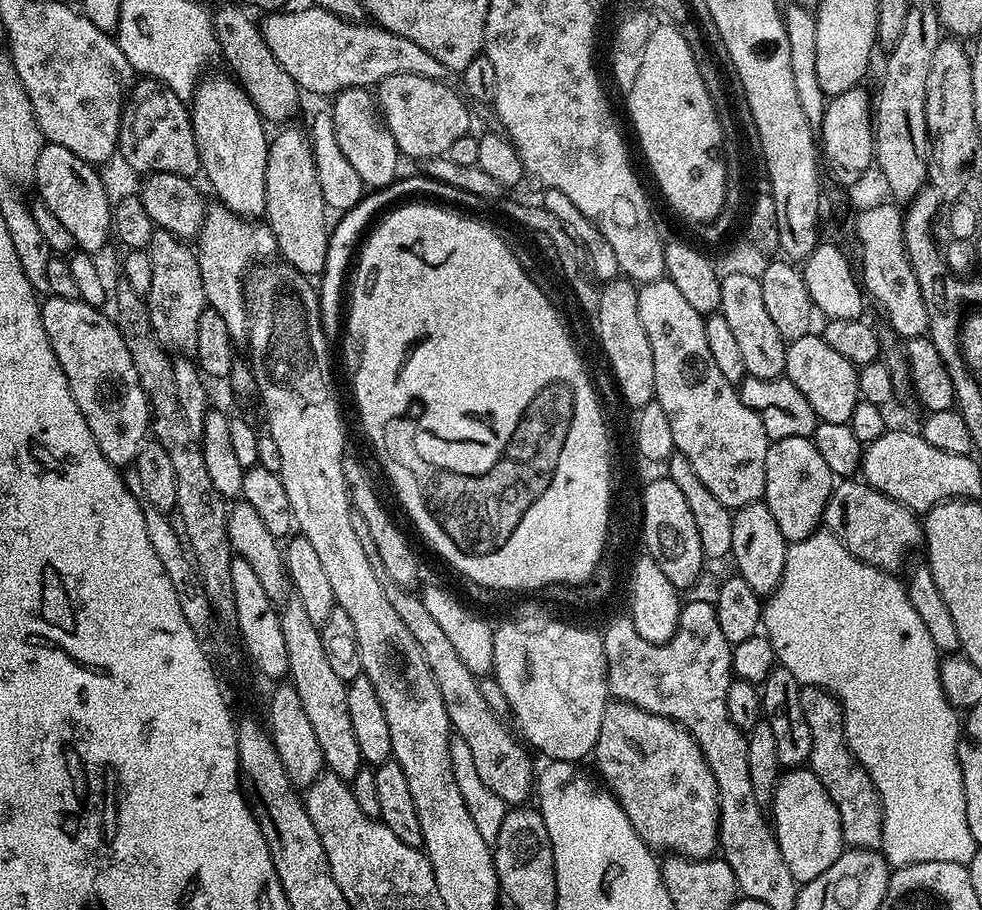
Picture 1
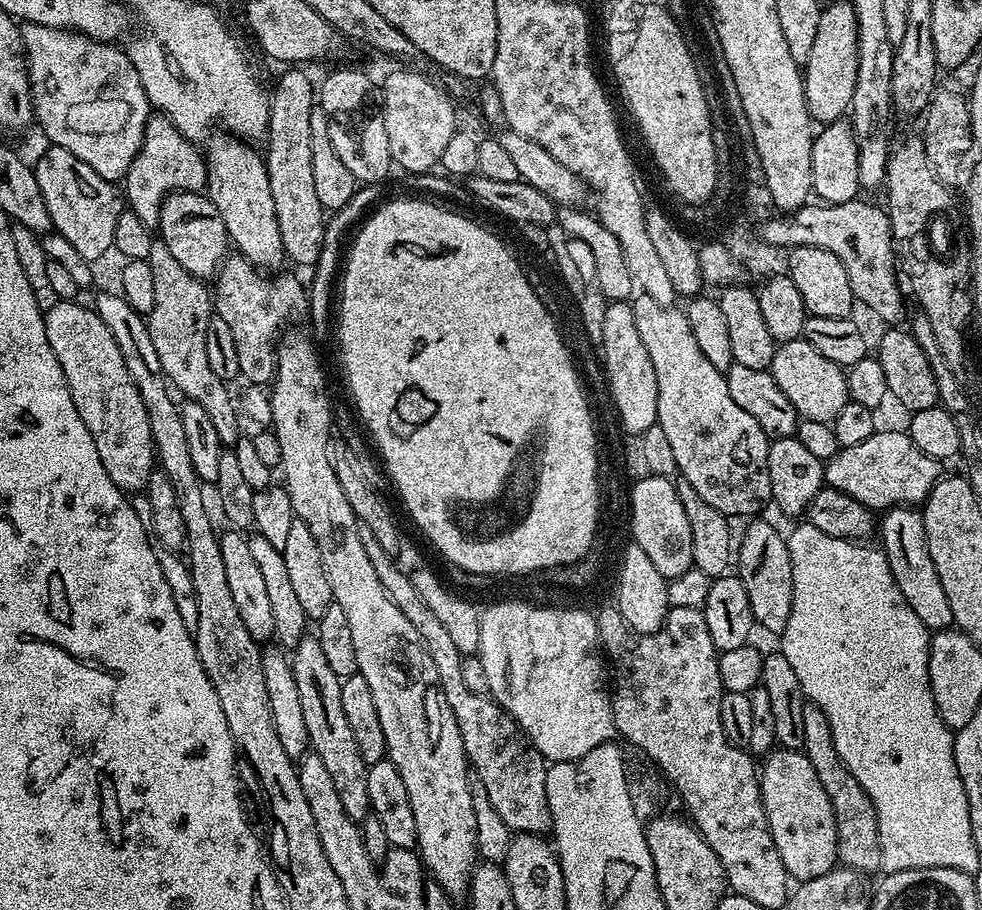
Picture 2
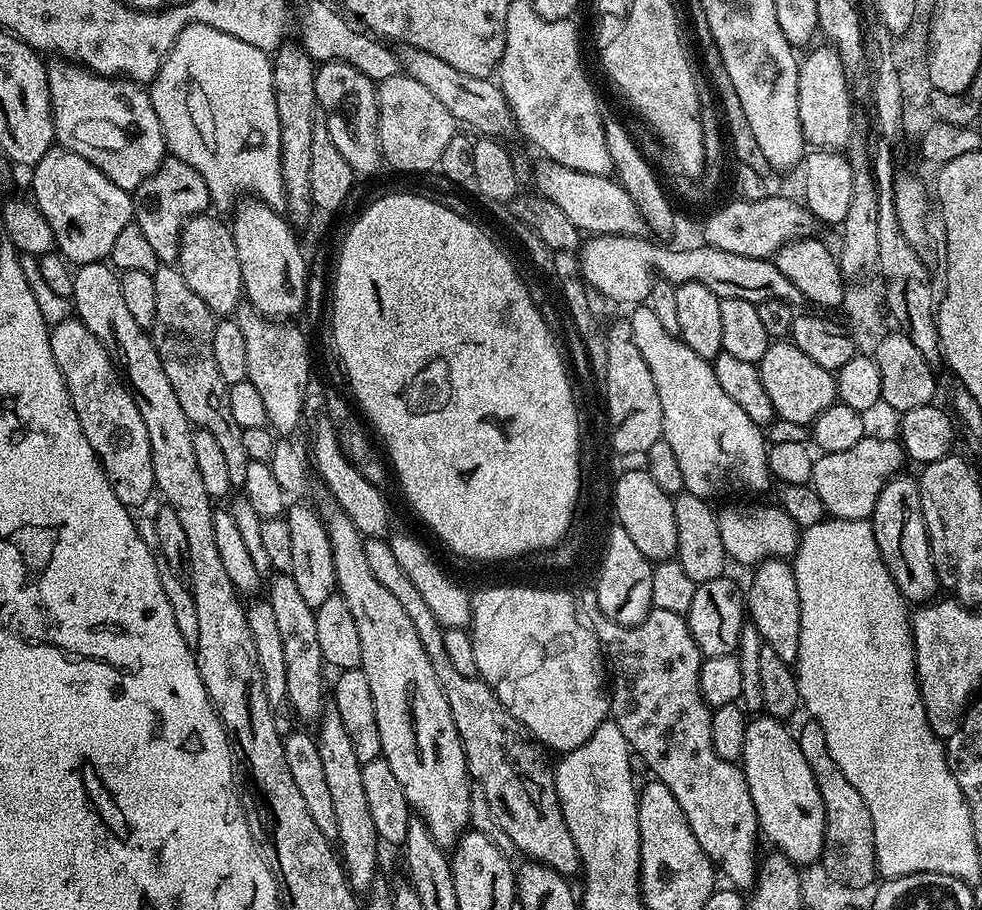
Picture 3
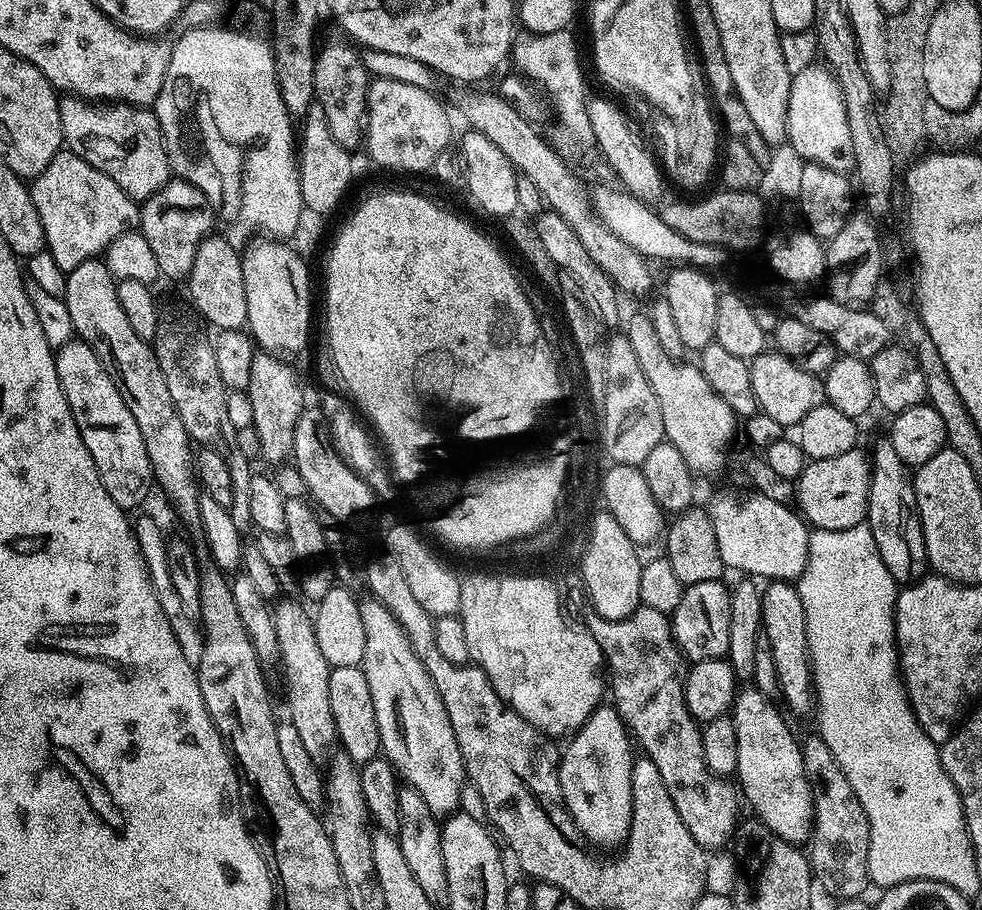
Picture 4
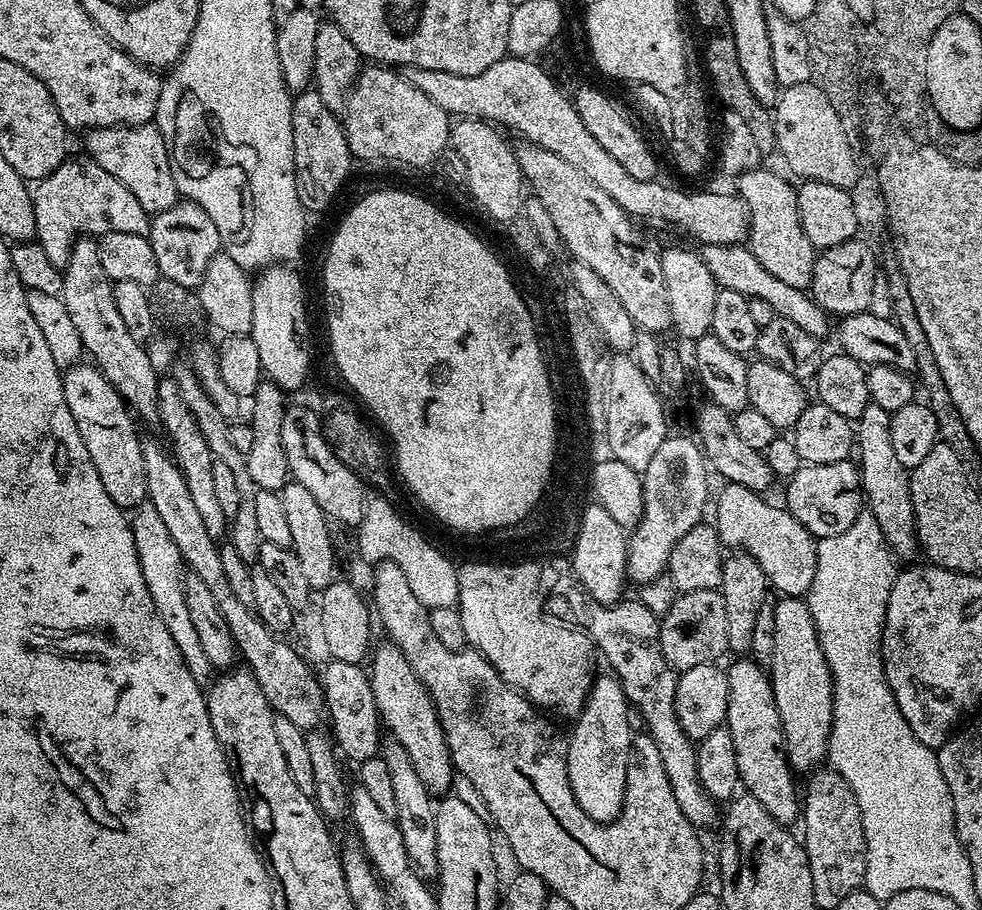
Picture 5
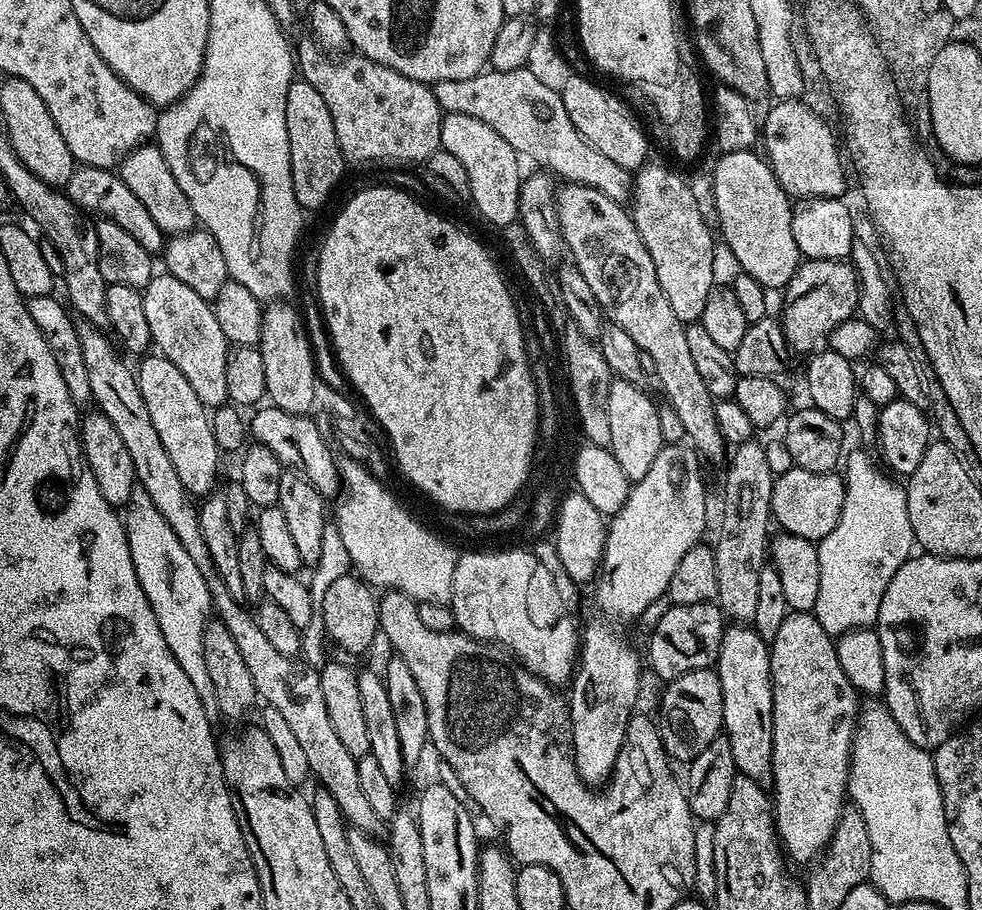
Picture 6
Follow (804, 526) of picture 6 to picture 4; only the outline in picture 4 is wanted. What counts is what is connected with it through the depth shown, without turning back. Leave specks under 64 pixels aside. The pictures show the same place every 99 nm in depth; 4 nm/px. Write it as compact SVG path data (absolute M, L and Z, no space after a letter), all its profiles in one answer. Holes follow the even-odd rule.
M859 447L850 449L846 454L838 454L838 458L822 458L808 460L804 465L799 480L794 484L794 496L800 499L799 511L805 521L816 530L850 530L850 526L865 523L868 514L868 491L871 488L871 467L867 455L860 453Z

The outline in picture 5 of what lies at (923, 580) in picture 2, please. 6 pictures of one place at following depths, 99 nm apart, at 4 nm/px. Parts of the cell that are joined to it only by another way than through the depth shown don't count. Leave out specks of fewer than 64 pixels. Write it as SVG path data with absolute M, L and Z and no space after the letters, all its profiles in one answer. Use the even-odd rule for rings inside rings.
M868 403L854 426L854 442L857 461L861 469L861 484L868 503L869 511L879 524L889 550L897 561L912 562L918 556L916 538L916 519L913 514L913 498L909 490L911 475L909 469L902 466L891 445L891 413L882 406ZM860 452L860 454L859 454ZM859 458L859 459L858 459ZM913 559L913 560L912 560Z

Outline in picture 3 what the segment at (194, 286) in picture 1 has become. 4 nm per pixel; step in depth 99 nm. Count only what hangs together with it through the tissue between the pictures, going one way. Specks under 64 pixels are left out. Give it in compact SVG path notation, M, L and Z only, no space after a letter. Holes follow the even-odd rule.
M161 264L155 272L154 290L156 291L157 314L150 329L158 358L162 358L162 370L174 386L174 394L182 405L182 414L196 428L205 428L222 449L226 462L230 465L230 478L233 485L243 485L249 459L242 446L240 426L231 414L230 385L218 374L218 362L214 362L214 330L217 317L213 316L210 306L186 286L179 267Z

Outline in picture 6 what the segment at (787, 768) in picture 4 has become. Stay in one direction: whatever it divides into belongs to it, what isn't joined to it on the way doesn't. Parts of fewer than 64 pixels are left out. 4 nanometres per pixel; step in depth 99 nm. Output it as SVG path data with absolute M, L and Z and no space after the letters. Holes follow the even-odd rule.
M751 626L725 627L714 667L722 682L722 732L728 737L730 750L734 750L737 773L754 778L759 784L771 785L774 698L769 641L763 640Z

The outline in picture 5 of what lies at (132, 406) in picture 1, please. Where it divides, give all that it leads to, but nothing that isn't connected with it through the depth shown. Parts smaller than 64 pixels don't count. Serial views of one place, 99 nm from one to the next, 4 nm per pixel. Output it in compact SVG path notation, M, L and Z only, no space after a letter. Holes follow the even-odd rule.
M77 362L63 373L66 406L70 406L70 414L74 414L78 434L82 434L82 443L90 454L90 462L94 462L94 470L98 470L98 478L102 478L102 486L106 486L106 494L114 498L119 508L135 510L145 503L148 494L146 470L142 466L141 435L136 434L133 415L118 390L114 390L99 368L84 363Z

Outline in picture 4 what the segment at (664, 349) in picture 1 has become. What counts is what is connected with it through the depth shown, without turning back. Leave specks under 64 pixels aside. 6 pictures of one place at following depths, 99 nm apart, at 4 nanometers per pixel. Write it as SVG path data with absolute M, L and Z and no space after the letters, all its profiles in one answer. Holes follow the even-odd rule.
M640 312L633 314L630 339L634 355L642 362L646 382L650 382L650 390L656 392L658 410L662 410L665 437L686 458L689 468L697 473L718 467L721 451L731 442L731 436L738 432L737 417L729 413L726 402L720 400L719 394L704 383L704 377L698 374L695 363L671 360L662 346L658 346L654 326L645 313L644 316Z

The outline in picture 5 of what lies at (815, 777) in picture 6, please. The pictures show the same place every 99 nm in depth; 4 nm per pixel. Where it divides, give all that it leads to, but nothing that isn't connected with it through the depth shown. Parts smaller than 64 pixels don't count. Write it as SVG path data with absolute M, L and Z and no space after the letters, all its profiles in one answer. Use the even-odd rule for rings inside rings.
M780 596L774 603L774 658L770 679L784 731L788 762L797 773L811 773L828 755L832 729L832 675L818 642L818 630L807 599Z

